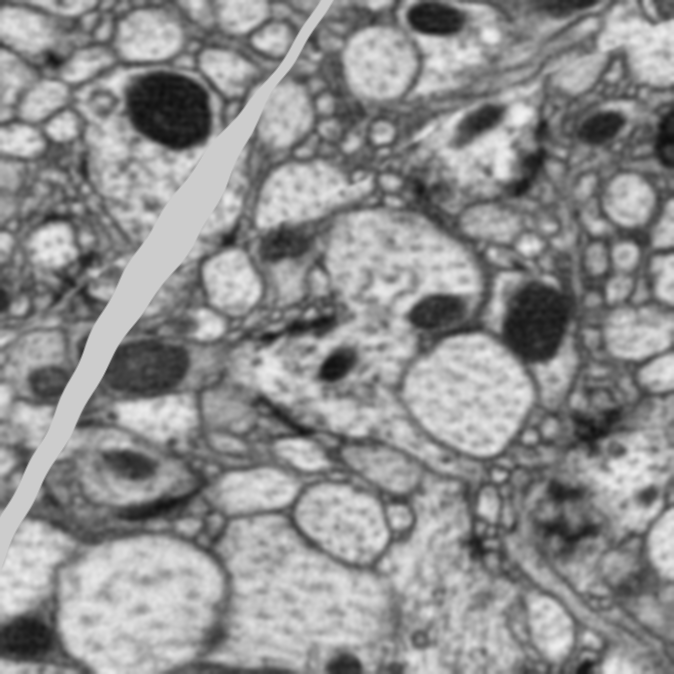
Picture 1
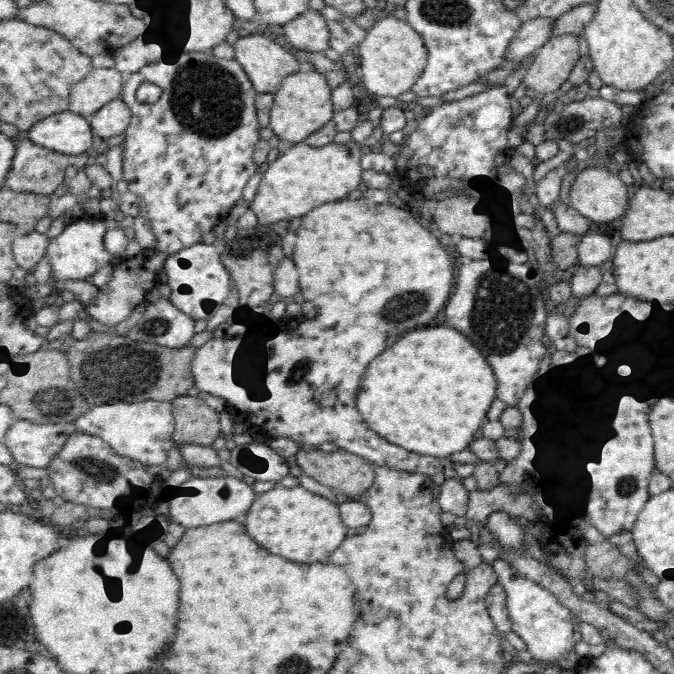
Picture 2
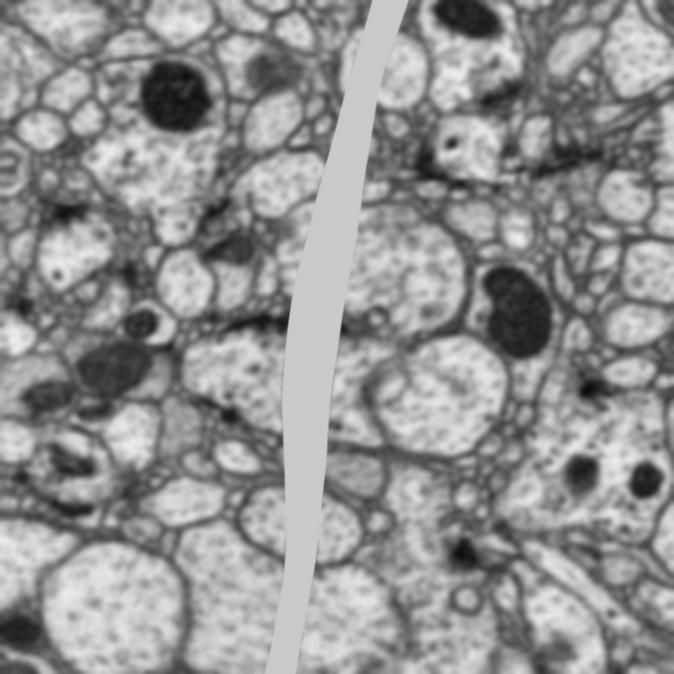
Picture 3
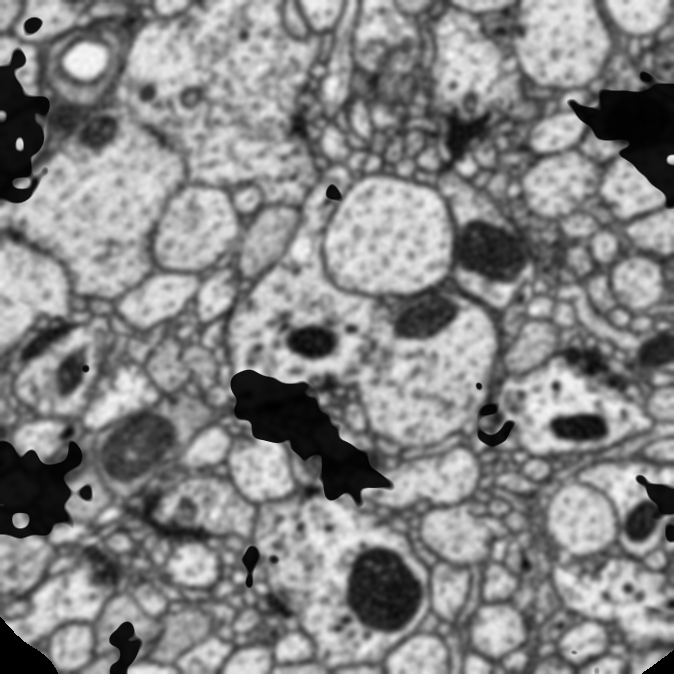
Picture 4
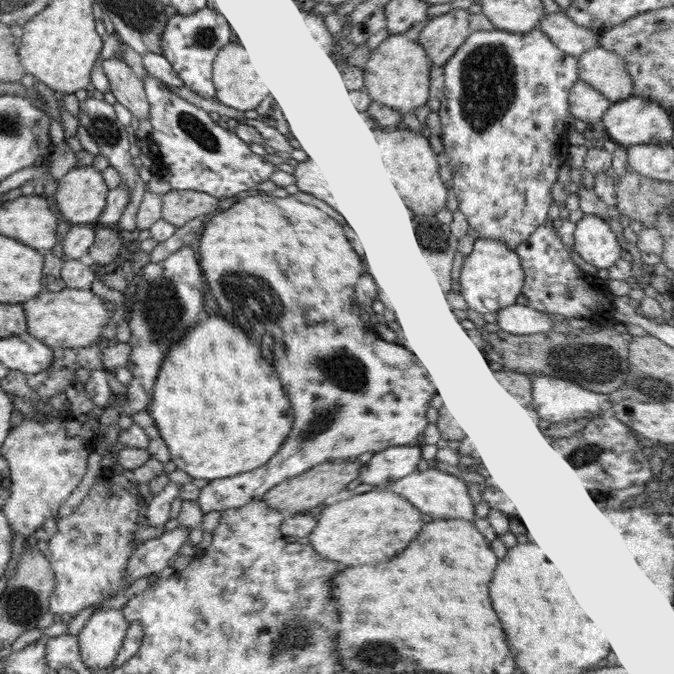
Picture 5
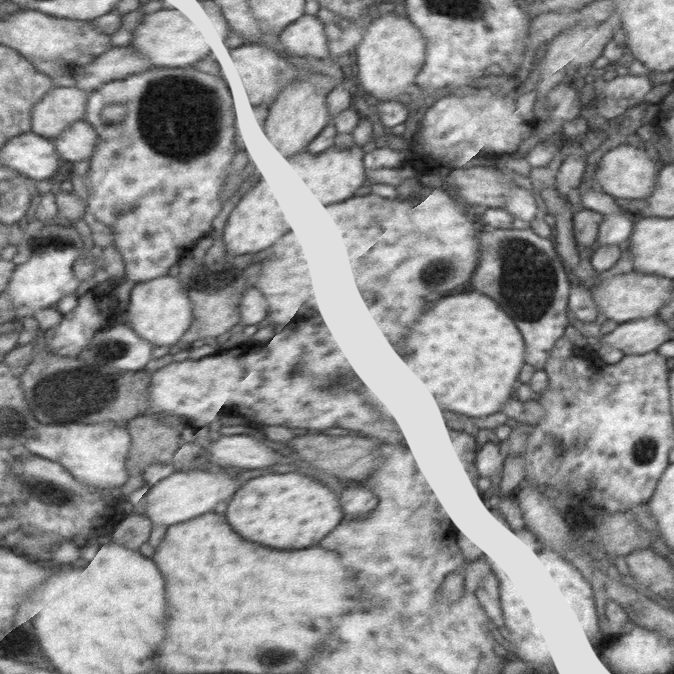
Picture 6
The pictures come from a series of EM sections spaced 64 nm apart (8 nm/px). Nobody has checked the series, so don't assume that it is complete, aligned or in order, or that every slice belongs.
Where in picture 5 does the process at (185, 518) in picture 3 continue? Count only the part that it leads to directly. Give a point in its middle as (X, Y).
(434, 493)

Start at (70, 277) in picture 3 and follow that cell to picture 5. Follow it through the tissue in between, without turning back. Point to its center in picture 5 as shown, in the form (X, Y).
(592, 241)

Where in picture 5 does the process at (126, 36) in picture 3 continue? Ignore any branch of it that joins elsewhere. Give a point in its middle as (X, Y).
(566, 38)

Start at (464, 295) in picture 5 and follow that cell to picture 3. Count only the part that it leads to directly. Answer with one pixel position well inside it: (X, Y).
(183, 282)

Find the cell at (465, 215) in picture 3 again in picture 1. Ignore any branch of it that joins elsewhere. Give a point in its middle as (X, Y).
(496, 222)

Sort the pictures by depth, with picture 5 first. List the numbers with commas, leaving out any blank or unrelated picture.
5, 4, 1, 2, 6, 3

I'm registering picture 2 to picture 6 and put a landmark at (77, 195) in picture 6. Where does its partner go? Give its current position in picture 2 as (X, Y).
(110, 169)

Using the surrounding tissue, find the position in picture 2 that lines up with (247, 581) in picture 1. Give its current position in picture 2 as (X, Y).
(194, 589)

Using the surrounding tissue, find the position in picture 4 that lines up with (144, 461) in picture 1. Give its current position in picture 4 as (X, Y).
(74, 375)

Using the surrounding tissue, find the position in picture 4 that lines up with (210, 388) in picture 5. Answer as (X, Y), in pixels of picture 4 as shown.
(415, 242)

